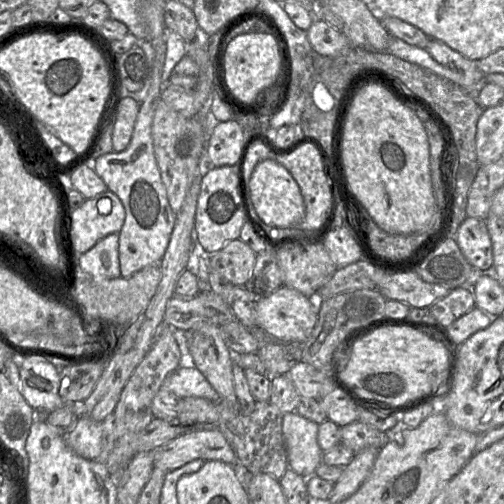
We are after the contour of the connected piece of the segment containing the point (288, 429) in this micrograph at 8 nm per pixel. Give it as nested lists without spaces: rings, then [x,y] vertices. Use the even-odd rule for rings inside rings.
[[[296,411],[283,415],[282,433],[288,466],[304,478],[314,475],[322,462],[324,452],[318,444],[318,427],[319,424]]]

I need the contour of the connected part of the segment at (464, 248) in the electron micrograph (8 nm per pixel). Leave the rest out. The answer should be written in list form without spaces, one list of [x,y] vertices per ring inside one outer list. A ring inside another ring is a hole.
[[[467,217],[455,234],[460,251],[475,270],[492,272],[492,242],[486,220]]]

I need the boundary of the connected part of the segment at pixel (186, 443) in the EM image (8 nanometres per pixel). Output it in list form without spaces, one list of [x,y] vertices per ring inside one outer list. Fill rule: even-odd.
[[[219,429],[191,430],[153,451],[154,467],[170,472],[195,460],[236,465],[237,457]]]

